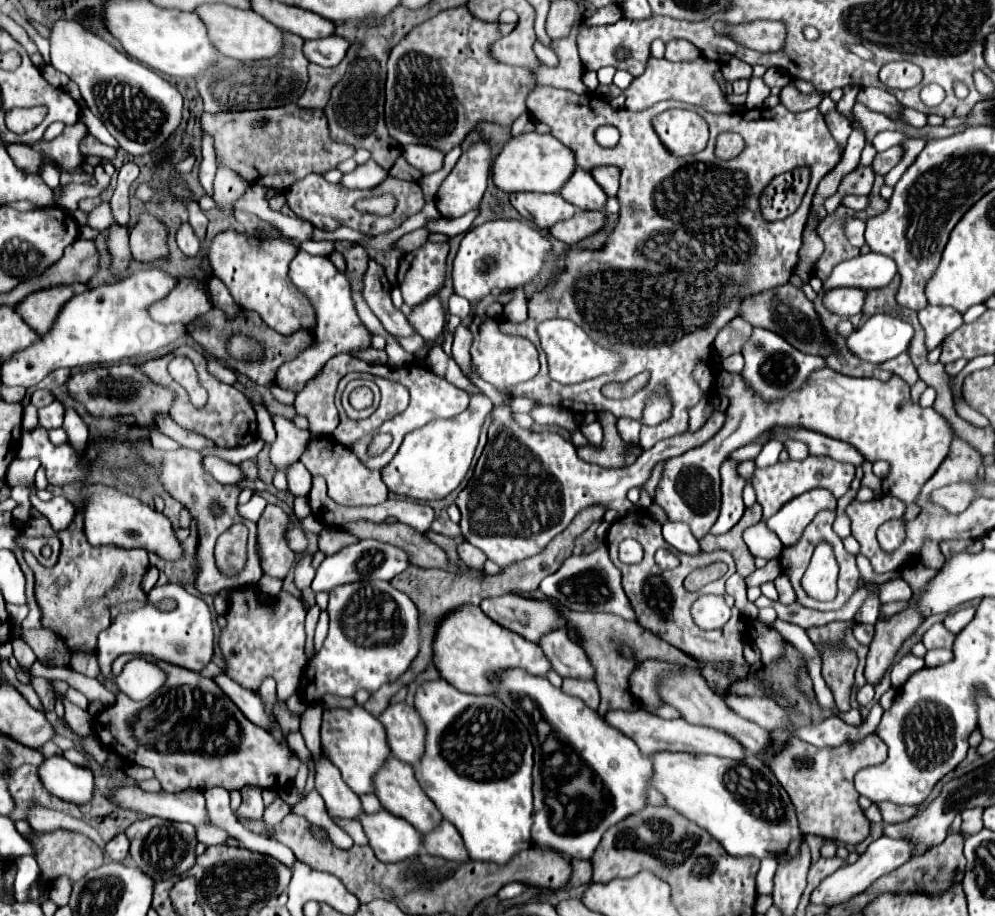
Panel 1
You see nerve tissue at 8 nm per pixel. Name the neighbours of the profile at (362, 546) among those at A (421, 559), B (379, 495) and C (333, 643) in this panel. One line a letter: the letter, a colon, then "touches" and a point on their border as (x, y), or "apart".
A: touches (389, 544)
B: apart
C: touches (360, 581)

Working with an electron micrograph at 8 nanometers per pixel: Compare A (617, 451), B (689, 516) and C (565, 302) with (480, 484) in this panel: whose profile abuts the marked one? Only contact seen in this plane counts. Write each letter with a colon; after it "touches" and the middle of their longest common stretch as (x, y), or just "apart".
A: touches (595, 463)
B: touches (703, 443)
C: touches (663, 439)

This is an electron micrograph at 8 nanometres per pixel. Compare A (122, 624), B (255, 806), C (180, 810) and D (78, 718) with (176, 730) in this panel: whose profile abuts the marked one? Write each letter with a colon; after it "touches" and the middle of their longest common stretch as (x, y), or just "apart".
A: touches (178, 666)
B: touches (251, 785)
C: touches (181, 790)
D: touches (92, 725)

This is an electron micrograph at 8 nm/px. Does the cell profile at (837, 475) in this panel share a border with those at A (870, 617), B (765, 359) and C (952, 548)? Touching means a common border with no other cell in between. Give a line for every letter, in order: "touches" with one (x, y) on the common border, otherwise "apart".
A: apart
B: apart
C: apart

